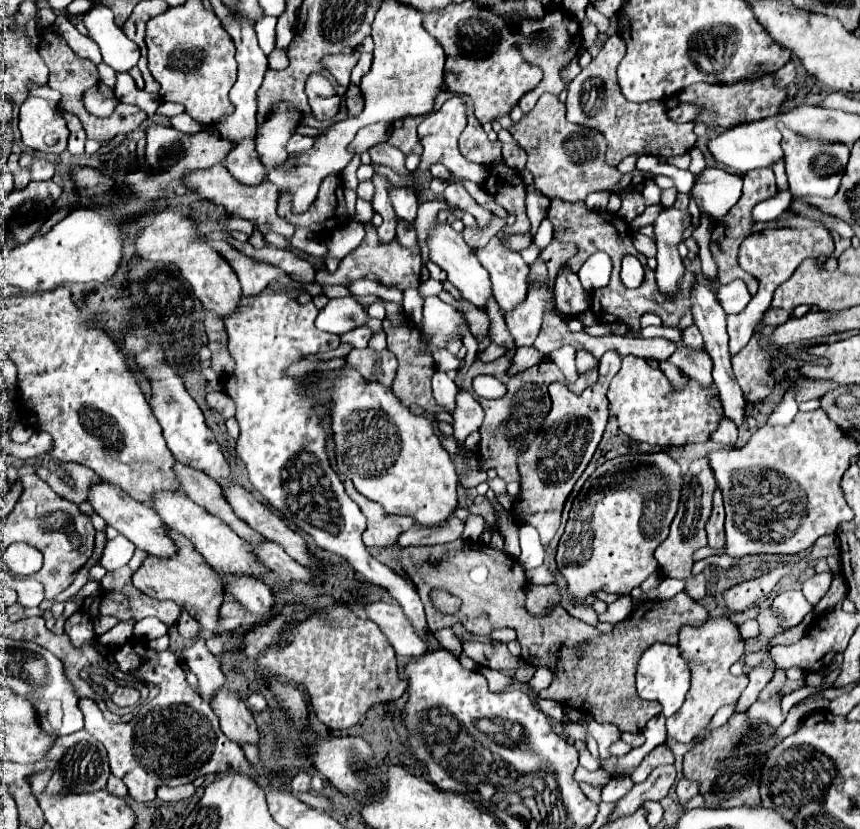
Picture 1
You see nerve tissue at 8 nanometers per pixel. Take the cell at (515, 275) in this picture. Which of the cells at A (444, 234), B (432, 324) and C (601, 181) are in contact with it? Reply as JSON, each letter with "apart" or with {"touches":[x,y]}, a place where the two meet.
{"A":{"touches":[484,269]},"B":"apart","C":"apart"}

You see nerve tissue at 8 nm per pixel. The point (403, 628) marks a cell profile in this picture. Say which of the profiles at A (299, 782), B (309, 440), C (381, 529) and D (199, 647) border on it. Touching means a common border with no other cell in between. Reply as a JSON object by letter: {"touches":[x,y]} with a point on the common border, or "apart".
{"A":"apart","B":{"touches":[410,622]},"C":"apart","D":"apart"}

